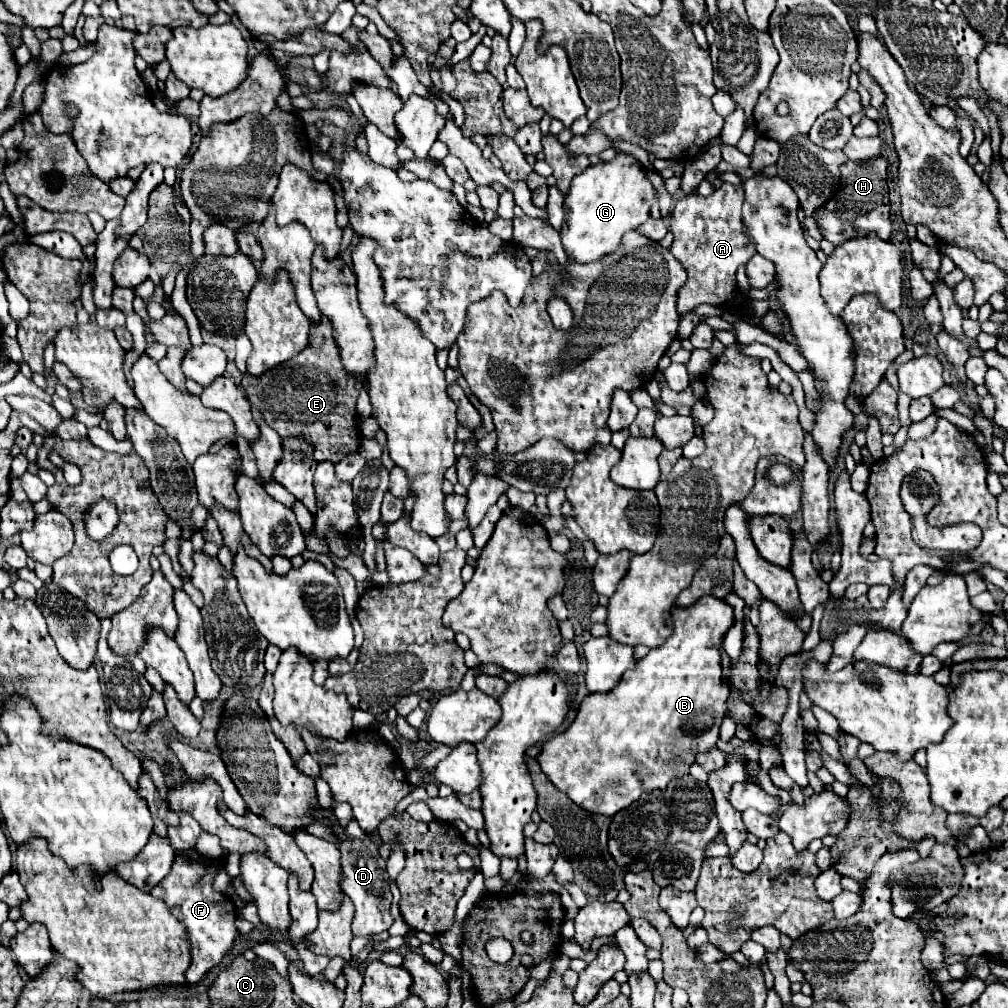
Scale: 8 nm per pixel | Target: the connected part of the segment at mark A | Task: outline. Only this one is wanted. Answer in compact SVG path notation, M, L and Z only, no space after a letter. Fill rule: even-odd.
M724 182L710 196L690 194L676 202L668 216L668 228L674 234L670 252L688 272L688 282L680 288L678 312L686 314L700 304L714 304L726 310L738 310L740 316L746 312L746 300L736 294L736 270L756 254L752 242L744 234L742 224L742 186Z

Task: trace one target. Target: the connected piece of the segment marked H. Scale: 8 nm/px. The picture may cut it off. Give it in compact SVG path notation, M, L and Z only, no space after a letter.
M874 158L870 162L846 162L840 166L842 172L842 188L840 192L822 206L814 218L820 224L820 230L826 240L834 246L844 244L854 236L866 236L874 232L882 240L890 240L892 234L892 220L890 220L890 202L888 202L888 162L884 158Z

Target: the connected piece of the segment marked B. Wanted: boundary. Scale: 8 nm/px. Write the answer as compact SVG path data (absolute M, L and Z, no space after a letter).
M702 596L690 608L676 606L672 610L670 638L638 660L636 668L628 670L610 692L588 694L580 702L574 722L542 746L536 760L548 780L580 808L592 814L614 816L618 810L638 800L642 792L666 788L672 778L688 774L696 754L708 752L716 746L718 730L726 712L730 690L722 684L718 648L732 624L732 606L712 596Z

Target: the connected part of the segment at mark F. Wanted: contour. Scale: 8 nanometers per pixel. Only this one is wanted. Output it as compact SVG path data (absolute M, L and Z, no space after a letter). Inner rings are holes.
M196 848L180 850L180 852L176 852L176 858L174 858L168 878L164 878L164 882L160 882L152 890L154 896L162 898L168 904L172 916L176 916L178 922L182 922L186 926L190 954L192 954L190 968L186 970L186 980L192 984L200 982L204 978L204 974L210 972L222 960L222 956L232 948L232 942L238 936L238 930L234 926L236 906L230 902L228 896L224 896L212 888L212 882L218 876L218 872L222 870L222 866L224 866L224 862L208 858L208 856L200 854ZM196 864L206 864L208 868L196 868Z

